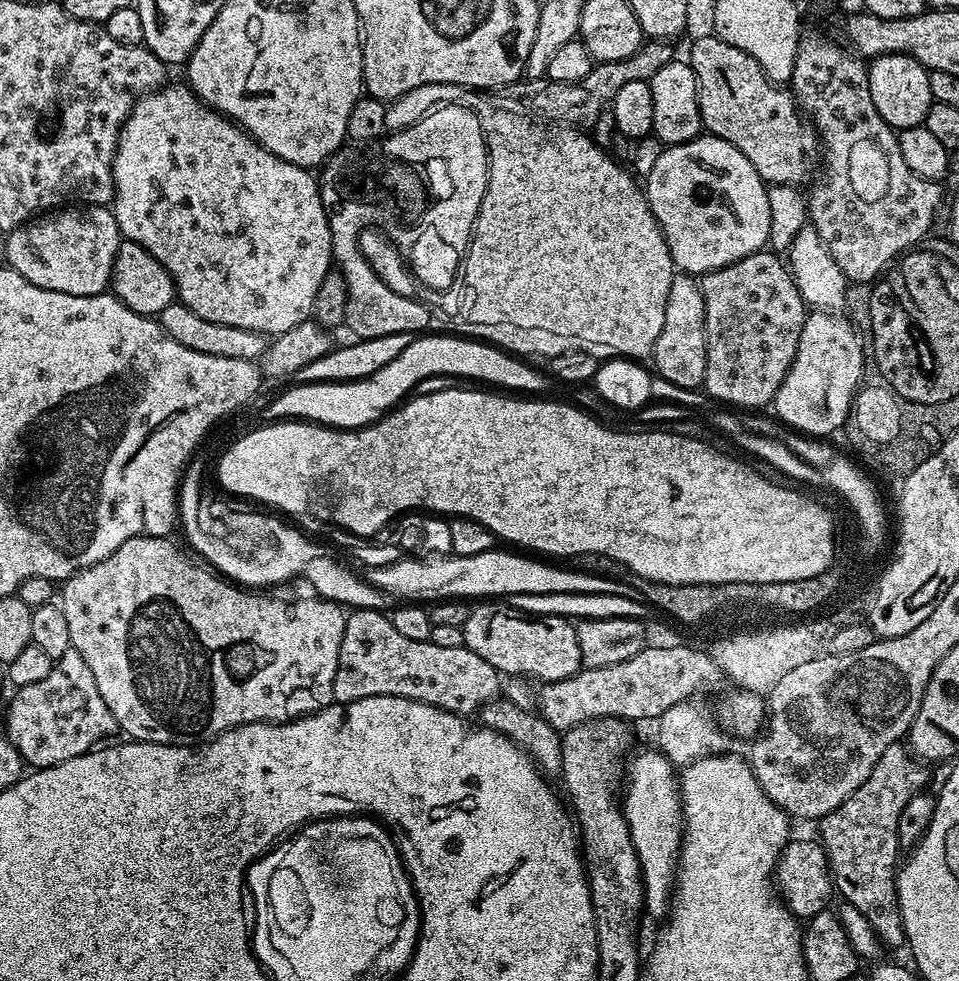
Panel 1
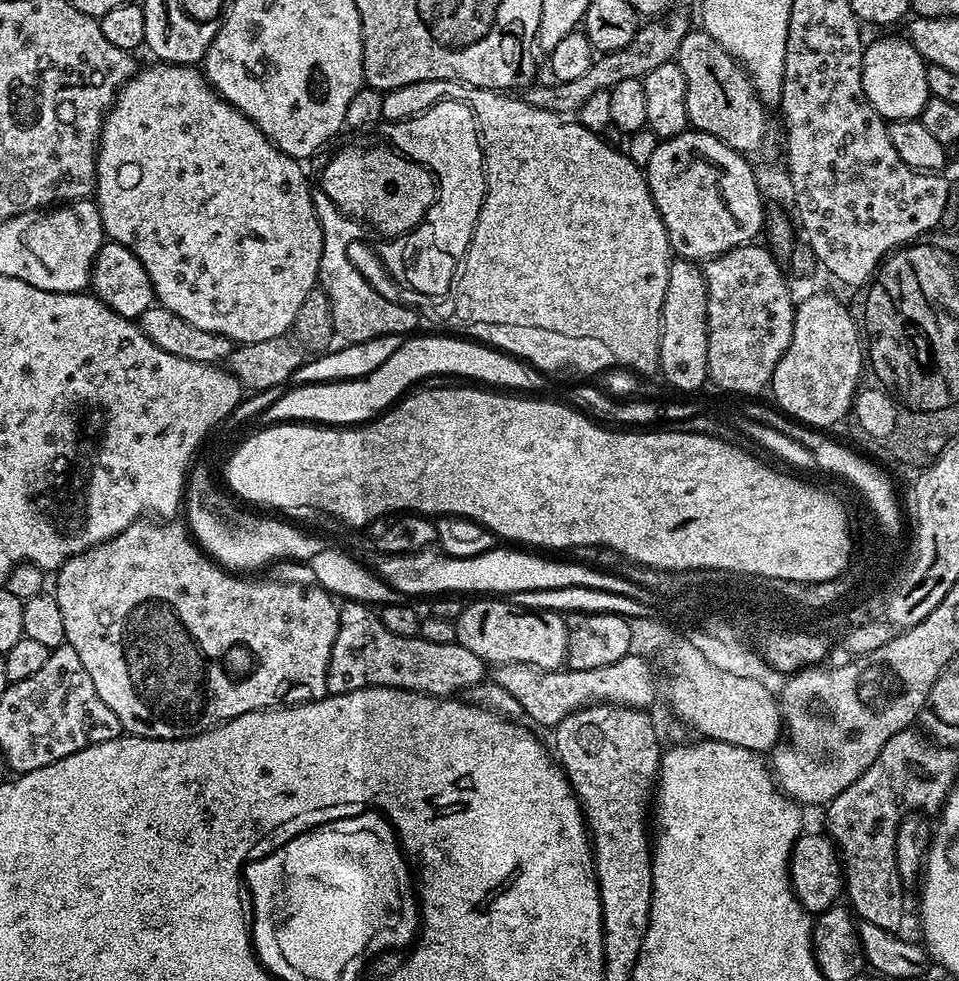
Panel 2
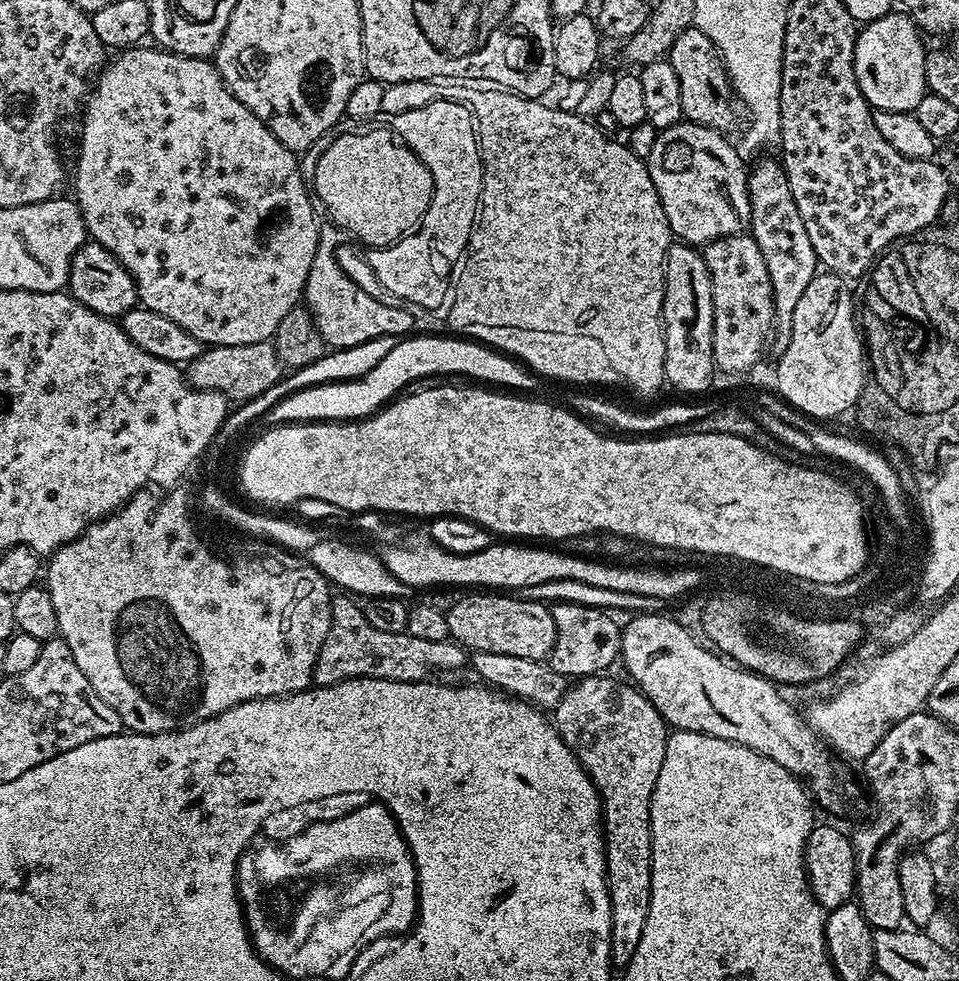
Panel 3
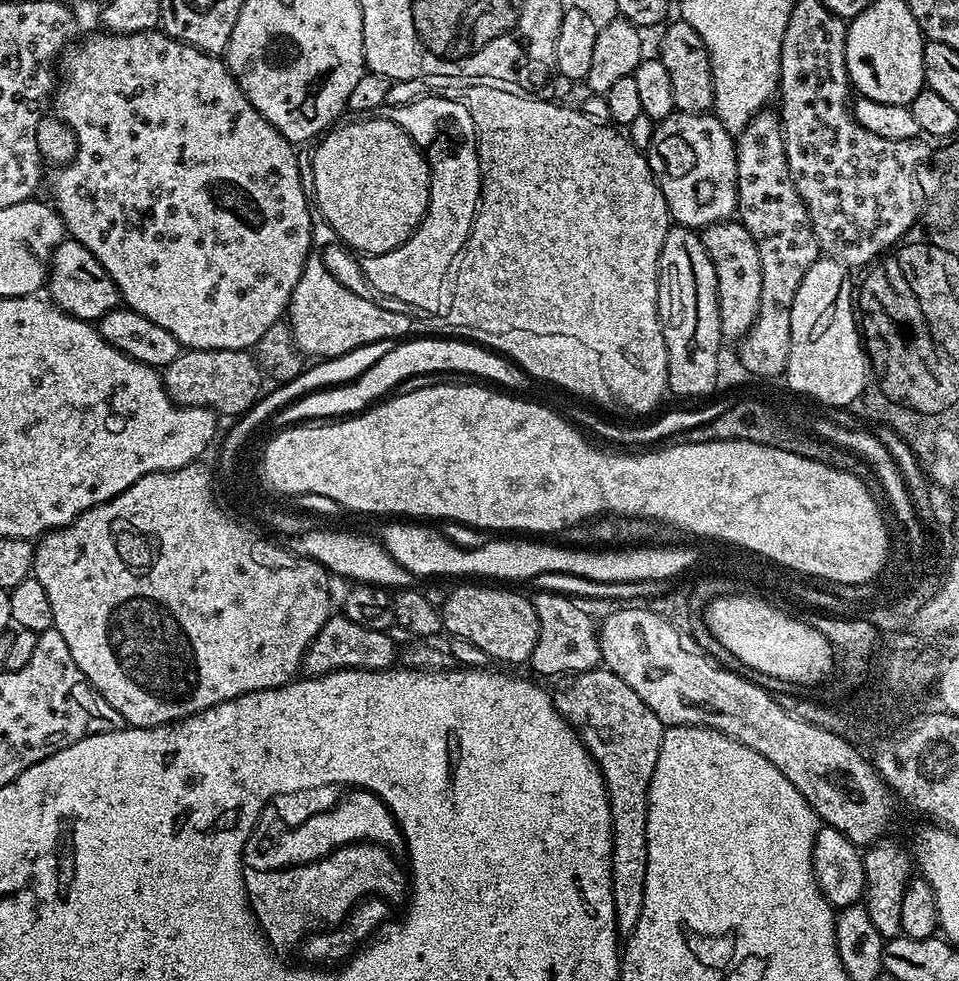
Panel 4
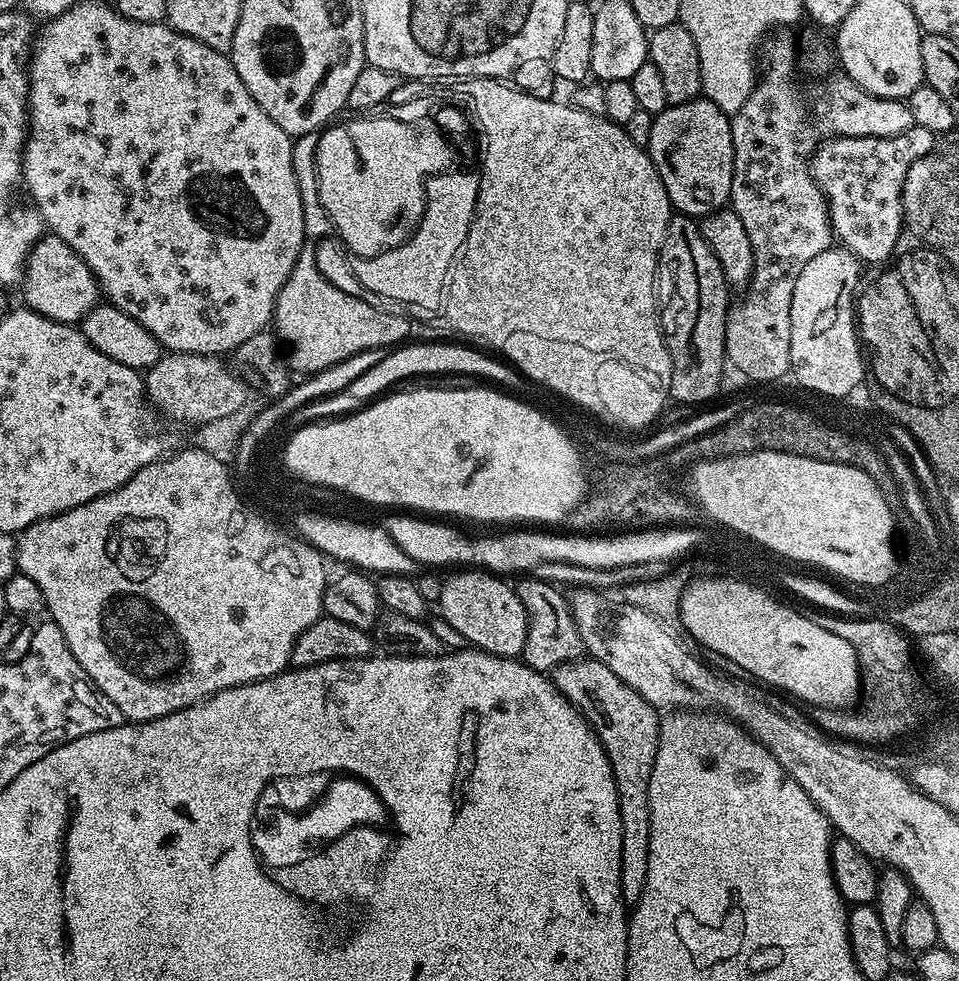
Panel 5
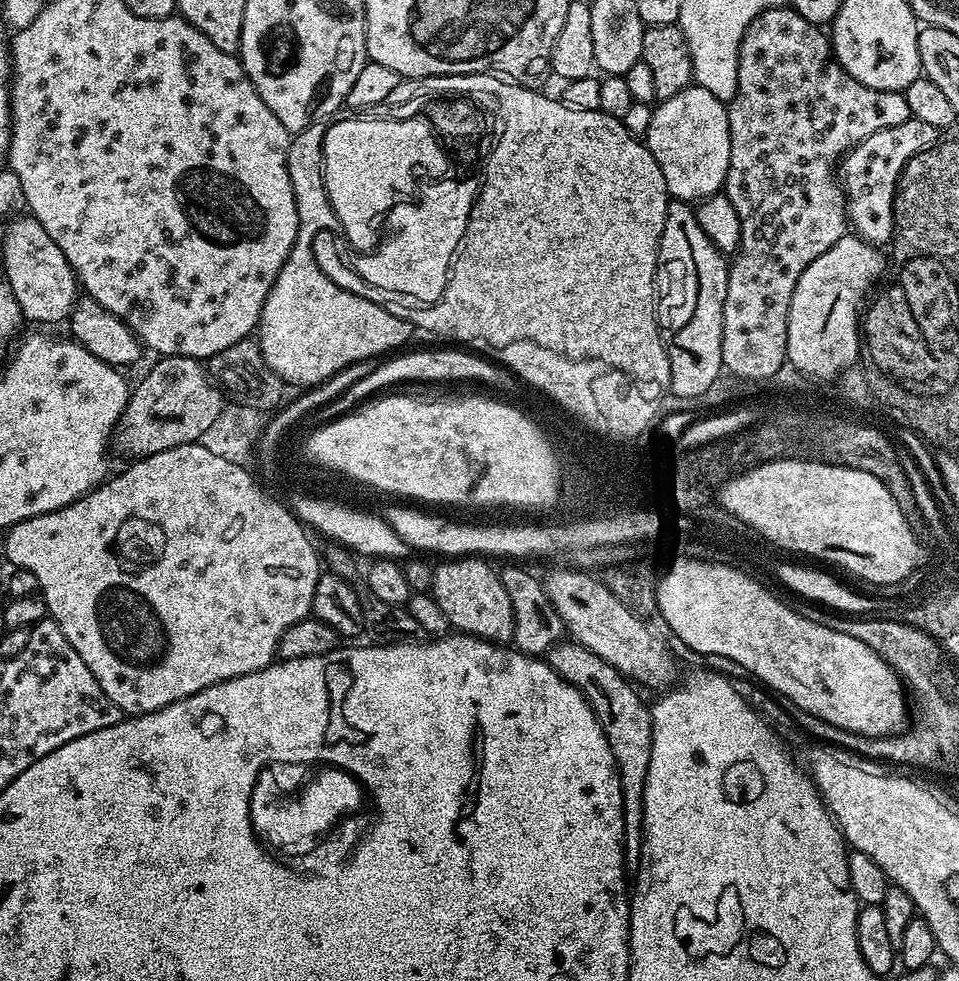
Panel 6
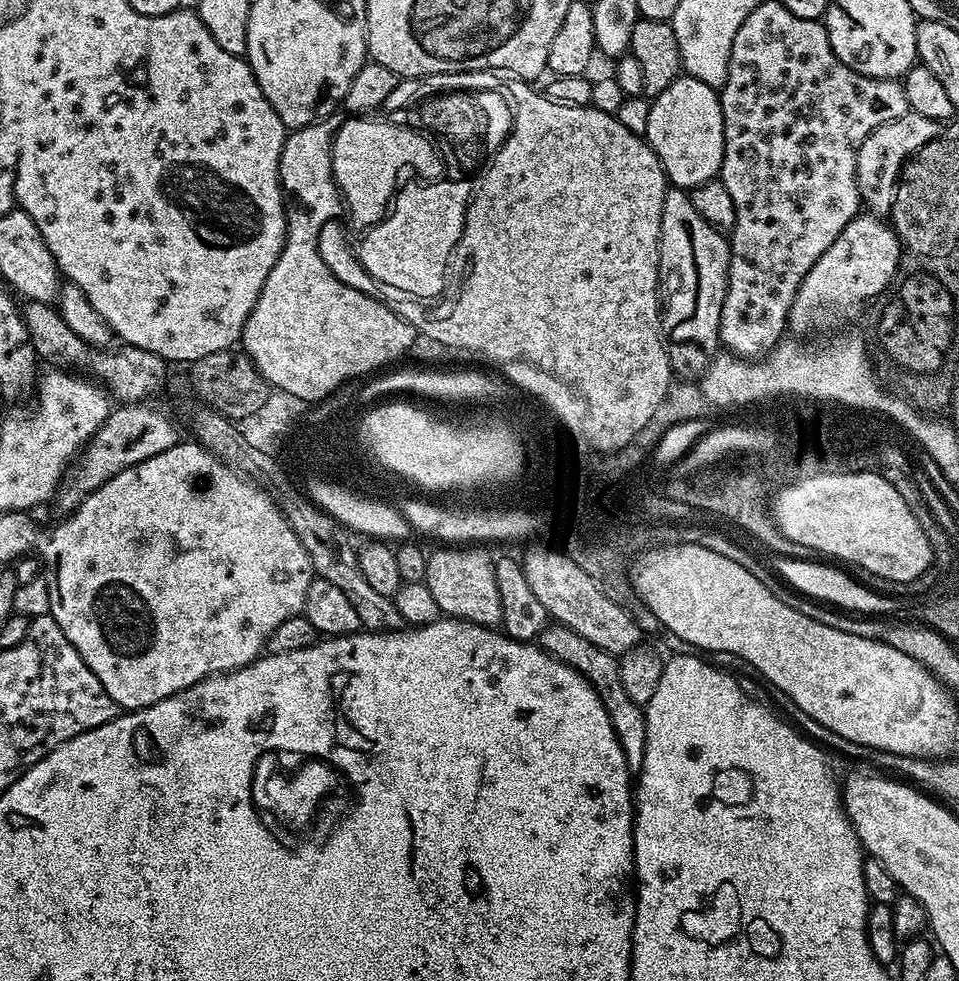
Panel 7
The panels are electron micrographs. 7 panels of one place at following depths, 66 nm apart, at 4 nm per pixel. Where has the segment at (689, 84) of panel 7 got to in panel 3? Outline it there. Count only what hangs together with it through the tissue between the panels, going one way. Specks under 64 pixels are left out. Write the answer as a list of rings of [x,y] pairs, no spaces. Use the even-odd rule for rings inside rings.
[[[687,122],[656,133],[654,150],[650,150],[646,163],[677,241],[703,246],[718,238],[739,236],[749,227],[749,169],[724,136],[723,131]]]

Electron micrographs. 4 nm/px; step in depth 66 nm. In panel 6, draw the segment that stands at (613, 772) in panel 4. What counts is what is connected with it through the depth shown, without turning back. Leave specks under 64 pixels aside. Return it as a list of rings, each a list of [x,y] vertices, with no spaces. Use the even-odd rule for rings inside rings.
[[[561,642],[548,651],[546,659],[562,679],[570,682],[570,686],[577,688],[588,699],[610,742],[624,791],[624,863],[629,869],[635,870],[640,867],[640,851],[644,841],[644,783],[646,770],[650,770],[652,749],[652,714],[649,705],[644,705],[643,698],[635,692],[637,689],[621,672],[614,670],[610,662],[602,662],[602,658],[598,658],[598,654],[586,646]]]

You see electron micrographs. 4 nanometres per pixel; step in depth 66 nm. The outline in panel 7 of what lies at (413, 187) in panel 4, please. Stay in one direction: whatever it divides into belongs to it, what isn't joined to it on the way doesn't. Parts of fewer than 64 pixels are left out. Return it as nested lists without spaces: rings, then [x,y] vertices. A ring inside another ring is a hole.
[[[354,116],[337,127],[335,138],[332,140],[331,164],[332,176],[337,188],[341,192],[346,210],[350,212],[353,225],[369,225],[378,222],[381,218],[381,208],[389,200],[390,194],[398,186],[399,179],[421,178],[435,176],[440,170],[437,163],[438,153],[430,146],[428,136],[414,132],[410,128],[402,128],[390,122],[380,122],[364,116]]]

